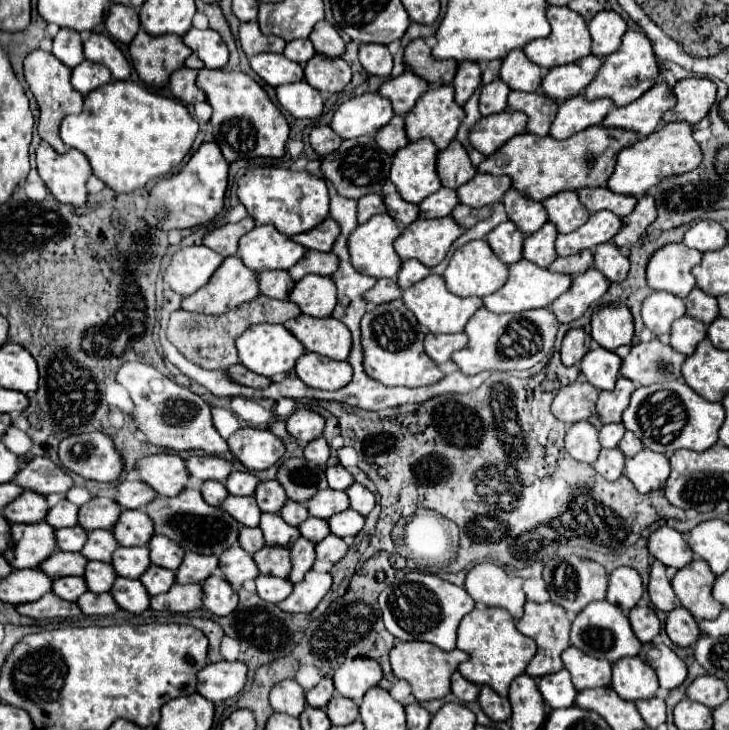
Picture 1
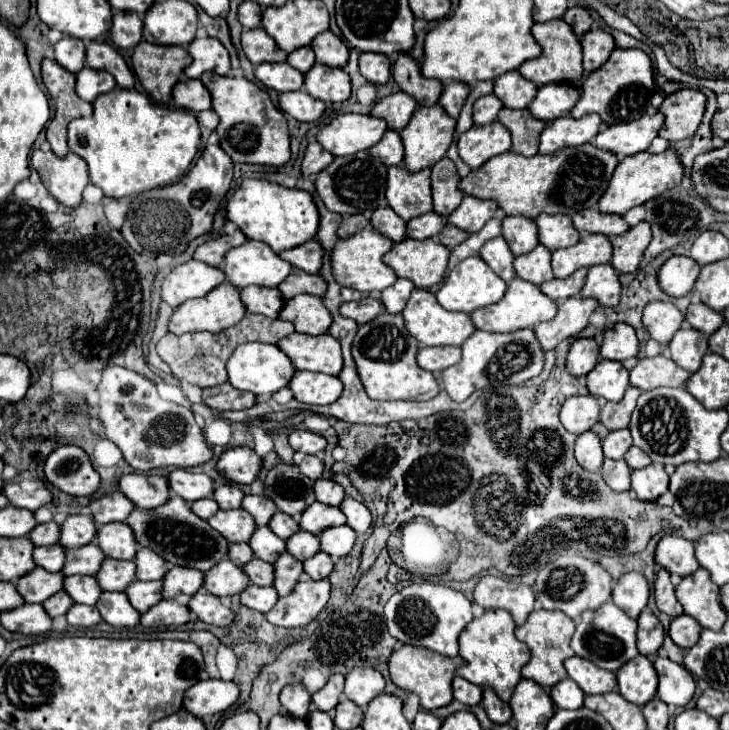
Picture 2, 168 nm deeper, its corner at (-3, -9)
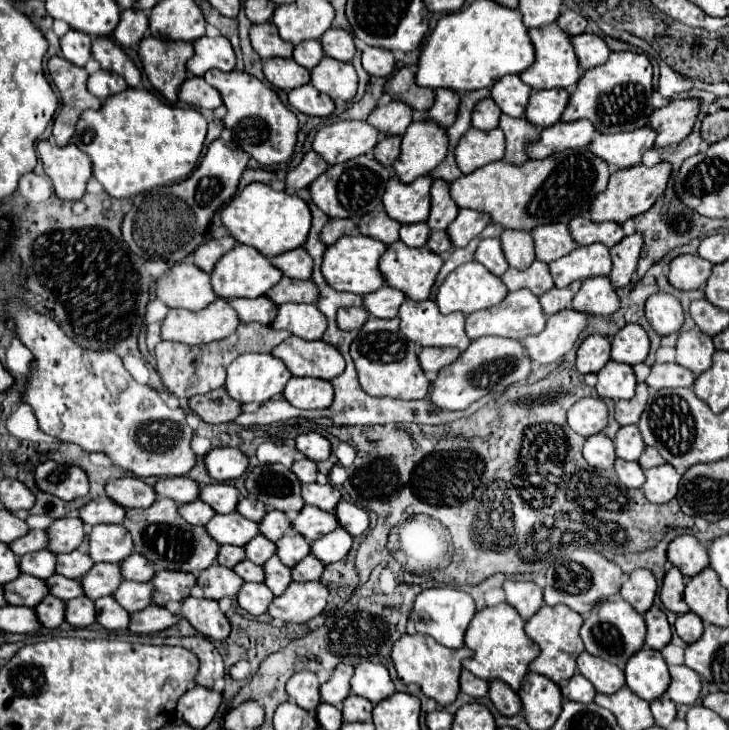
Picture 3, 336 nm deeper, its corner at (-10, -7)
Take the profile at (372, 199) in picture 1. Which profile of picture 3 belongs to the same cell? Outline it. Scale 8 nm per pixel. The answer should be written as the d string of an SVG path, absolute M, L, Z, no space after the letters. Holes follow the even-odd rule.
M330 219L328 225L322 229L322 241L326 245L332 245L342 235L352 235L352 233L358 233L358 225L352 219Z

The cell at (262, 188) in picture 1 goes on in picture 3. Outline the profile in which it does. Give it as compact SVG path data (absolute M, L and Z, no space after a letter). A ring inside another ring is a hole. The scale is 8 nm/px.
M258 181L246 185L240 193L236 193L220 215L222 223L238 243L252 245L266 257L276 257L280 253L302 247L312 225L312 213L304 199L298 195L288 195L286 191L274 191L270 185Z

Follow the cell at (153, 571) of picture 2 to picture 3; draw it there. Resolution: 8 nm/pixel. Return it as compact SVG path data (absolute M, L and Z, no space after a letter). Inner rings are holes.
M132 553L130 557L126 557L126 561L122 561L120 567L122 567L124 579L130 579L130 581L150 581L156 575L154 563L142 557L140 553Z

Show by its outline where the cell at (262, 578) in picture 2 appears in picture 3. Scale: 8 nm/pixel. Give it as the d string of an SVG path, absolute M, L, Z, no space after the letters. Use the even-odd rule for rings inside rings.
M244 559L242 563L238 563L234 567L234 571L244 579L244 581L256 581L256 583L262 583L264 581L264 569L260 565L254 565L250 559Z

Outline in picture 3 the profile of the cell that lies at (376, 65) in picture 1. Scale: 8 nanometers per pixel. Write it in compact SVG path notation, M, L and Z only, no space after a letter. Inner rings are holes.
M366 47L362 51L362 67L368 75L374 77L390 77L394 73L396 61L394 55L386 49L376 49L376 47Z

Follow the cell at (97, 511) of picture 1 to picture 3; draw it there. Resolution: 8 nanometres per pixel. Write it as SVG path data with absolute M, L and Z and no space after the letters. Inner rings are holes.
M62 517L56 519L50 527L50 545L48 549L52 553L70 553L74 549L78 549L84 539L86 539L86 531L84 531L84 523L80 517Z

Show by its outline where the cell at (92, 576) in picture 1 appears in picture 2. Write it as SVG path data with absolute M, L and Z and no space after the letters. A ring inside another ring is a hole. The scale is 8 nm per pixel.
M73 575L73 577L65 577L63 579L63 591L75 601L75 603L83 603L83 605L95 605L101 589L99 583L93 577L81 577L81 575Z

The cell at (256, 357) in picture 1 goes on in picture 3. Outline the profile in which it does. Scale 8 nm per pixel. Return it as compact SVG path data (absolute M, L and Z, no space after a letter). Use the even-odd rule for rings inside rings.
M244 353L228 367L226 391L240 403L264 403L280 395L290 377L288 367L272 353Z

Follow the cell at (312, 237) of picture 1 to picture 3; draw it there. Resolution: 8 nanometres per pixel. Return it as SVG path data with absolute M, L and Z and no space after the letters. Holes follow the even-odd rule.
M304 247L276 255L272 261L274 261L274 265L278 265L278 269L282 269L284 275L288 275L292 279L310 279L312 277L314 261Z

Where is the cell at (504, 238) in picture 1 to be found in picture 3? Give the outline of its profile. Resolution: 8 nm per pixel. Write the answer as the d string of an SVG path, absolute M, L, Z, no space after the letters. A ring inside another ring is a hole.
M482 239L478 249L476 249L476 257L474 259L478 263L482 263L488 271L492 271L498 277L502 277L504 271L508 269L500 239Z

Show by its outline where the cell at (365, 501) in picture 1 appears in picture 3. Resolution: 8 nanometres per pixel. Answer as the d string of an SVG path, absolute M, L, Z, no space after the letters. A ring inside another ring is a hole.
M340 501L336 507L336 517L340 521L340 525L354 537L360 537L366 533L368 525L370 525L370 517L364 509L356 507L350 501Z

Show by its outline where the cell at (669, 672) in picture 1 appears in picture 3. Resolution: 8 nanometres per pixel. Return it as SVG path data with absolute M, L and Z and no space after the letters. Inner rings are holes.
M672 665L670 675L672 675L672 681L666 691L668 697L676 705L694 705L702 689L698 673L694 673L686 665Z

